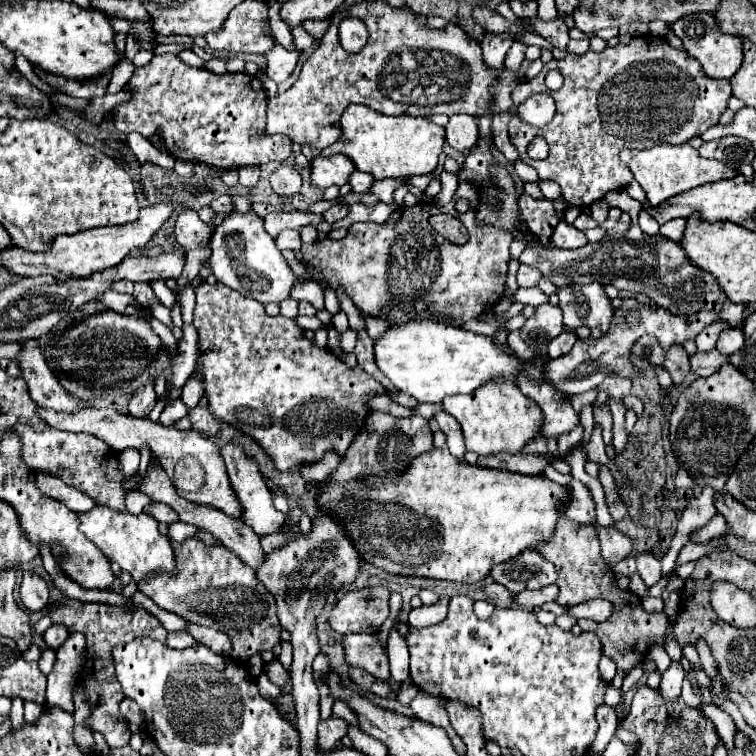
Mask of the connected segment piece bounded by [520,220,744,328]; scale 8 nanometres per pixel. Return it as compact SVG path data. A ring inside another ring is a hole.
M632 220L632 226L618 238L606 234L600 242L586 244L580 250L556 250L552 246L548 248L534 244L522 252L520 262L524 264L526 258L538 262L538 270L556 288L566 288L570 284L590 284L590 282L600 282L602 286L610 284L618 290L634 290L646 294L650 300L654 300L656 306L662 306L672 314L692 316L700 310L710 310L718 314L722 320L726 320L732 328L744 326L742 304L728 302L726 294L716 286L716 280L712 280L710 274L704 274L702 270L696 270L696 266L688 264L688 258L684 258L684 252L680 250L678 242L670 242L662 236L652 236L652 238L646 236L636 220ZM654 274L658 276L656 286L654 286Z

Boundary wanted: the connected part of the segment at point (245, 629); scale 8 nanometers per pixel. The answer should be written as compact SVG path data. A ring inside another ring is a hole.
M198 538L172 542L176 570L156 572L138 582L138 590L146 594L158 608L168 610L186 622L216 628L232 640L232 658L238 662L248 660L252 654L272 650L280 642L280 622L272 594L256 578L250 566L244 566L232 550L208 546Z

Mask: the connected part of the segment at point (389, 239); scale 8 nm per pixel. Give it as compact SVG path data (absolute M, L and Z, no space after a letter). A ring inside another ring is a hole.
M460 182L451 202L444 206L434 204L427 209L425 202L420 202L420 206L414 208L404 206L392 212L392 216L384 224L376 224L376 222L352 224L342 240L326 238L322 242L316 240L314 244L302 244L302 256L312 264L312 268L308 270L310 278L316 282L326 282L332 288L342 286L360 312L386 318L390 324L412 320L412 314L430 316L430 312L434 316L450 316L456 324L470 318L478 318L478 314L490 310L496 304L496 300L504 296L504 282L510 260L510 242L514 240L510 230L480 226L476 222L478 202L478 189L469 182ZM462 198L468 200L470 210L459 214L455 204ZM440 213L453 215L464 224L468 231L466 244L462 246L452 244L428 226L428 218Z

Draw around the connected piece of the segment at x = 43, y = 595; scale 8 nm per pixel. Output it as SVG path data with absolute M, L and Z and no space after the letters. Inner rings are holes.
M24 572L22 584L20 584L20 598L22 598L22 604L32 612L46 608L48 606L46 580L36 572Z

